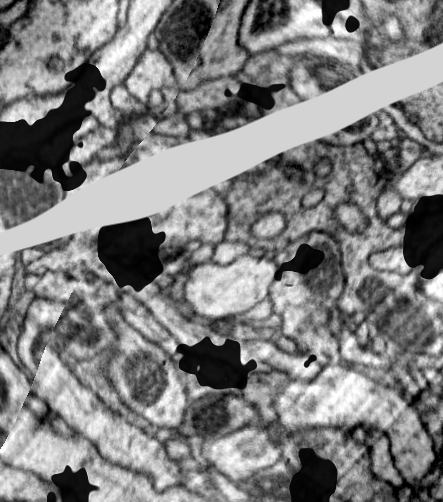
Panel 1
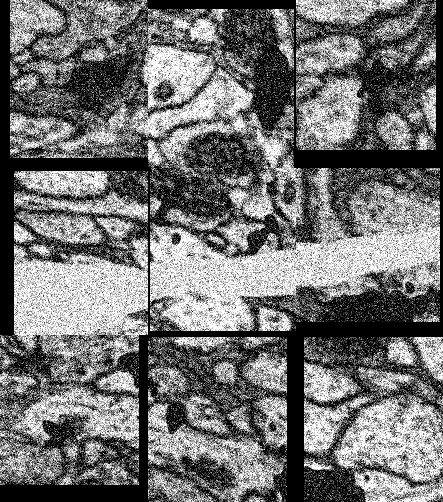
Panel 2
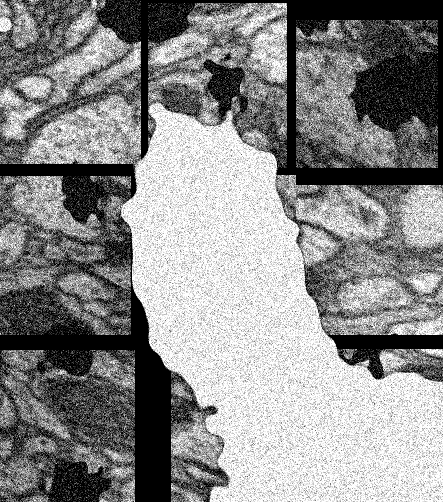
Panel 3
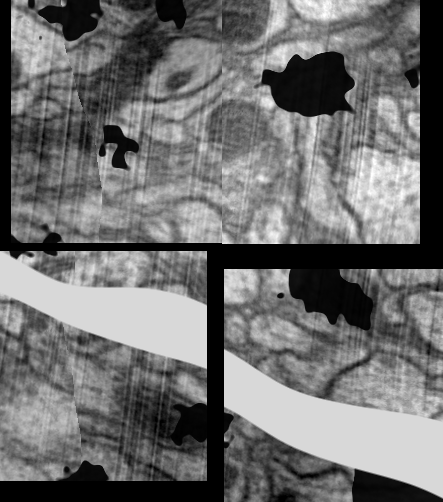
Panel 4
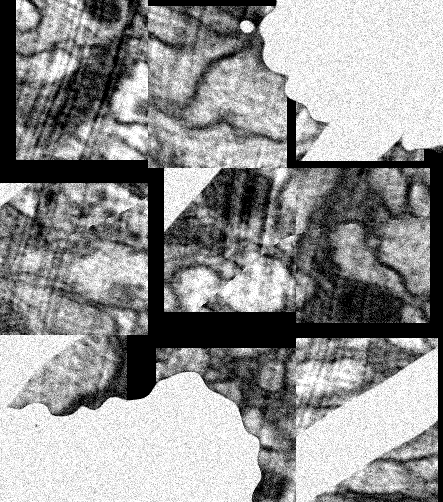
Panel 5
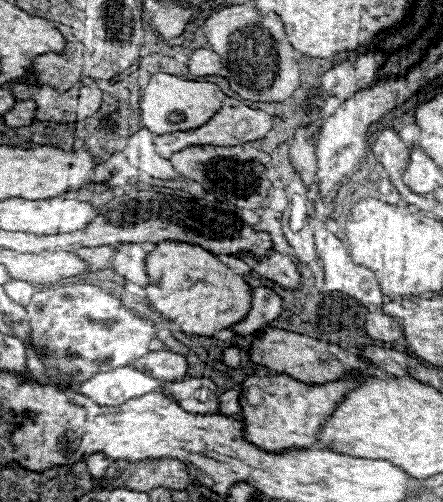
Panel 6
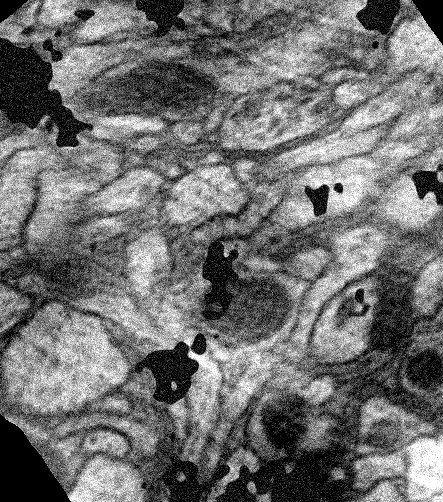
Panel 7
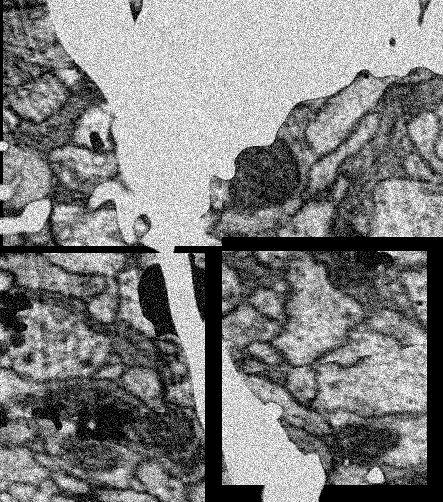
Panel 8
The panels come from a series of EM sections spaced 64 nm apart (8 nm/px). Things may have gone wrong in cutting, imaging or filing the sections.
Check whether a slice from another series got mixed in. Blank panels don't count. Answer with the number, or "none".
1

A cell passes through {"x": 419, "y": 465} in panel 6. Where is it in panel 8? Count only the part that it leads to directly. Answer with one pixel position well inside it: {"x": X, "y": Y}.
{"x": 413, "y": 377}

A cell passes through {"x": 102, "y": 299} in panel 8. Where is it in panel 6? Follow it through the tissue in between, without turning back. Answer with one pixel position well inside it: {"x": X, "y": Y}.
{"x": 129, "y": 261}

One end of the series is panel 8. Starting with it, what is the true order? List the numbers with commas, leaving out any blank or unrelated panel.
8, 3, 7, 4, 5, 2, 6

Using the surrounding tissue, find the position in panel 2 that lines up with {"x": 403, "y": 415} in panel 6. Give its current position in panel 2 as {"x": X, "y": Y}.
{"x": 405, "y": 430}

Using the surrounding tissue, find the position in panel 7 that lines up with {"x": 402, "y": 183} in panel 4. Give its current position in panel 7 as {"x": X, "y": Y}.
{"x": 72, "y": 370}

